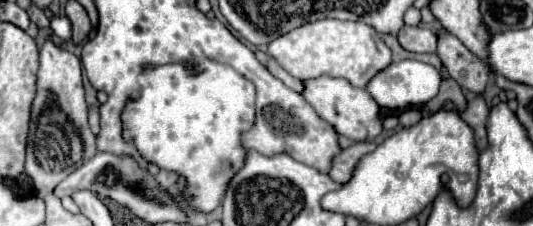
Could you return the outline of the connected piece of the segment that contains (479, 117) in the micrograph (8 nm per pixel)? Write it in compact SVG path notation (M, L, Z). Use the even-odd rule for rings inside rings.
M475 96L473 100L467 102L467 108L461 110L461 118L473 128L477 150L485 150L487 146L487 132L485 132L487 116L489 116L489 106L483 96Z

